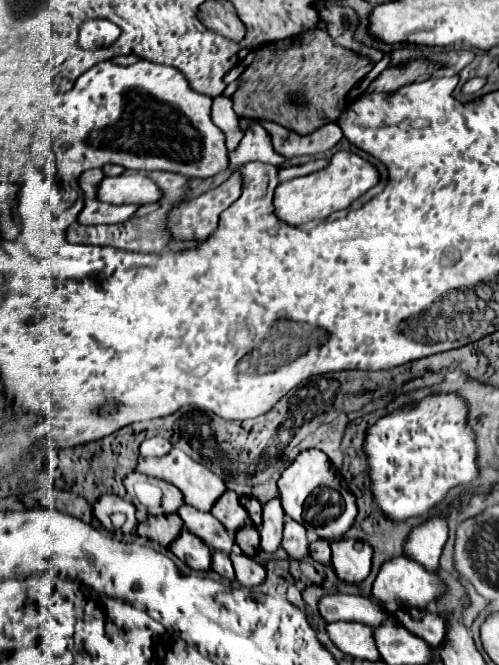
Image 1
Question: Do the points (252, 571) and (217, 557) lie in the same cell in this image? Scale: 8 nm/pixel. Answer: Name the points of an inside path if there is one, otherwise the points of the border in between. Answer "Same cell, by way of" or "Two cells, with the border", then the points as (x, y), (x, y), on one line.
Two cells, with the border (229, 555), (233, 567), (235, 568), (235, 579)

